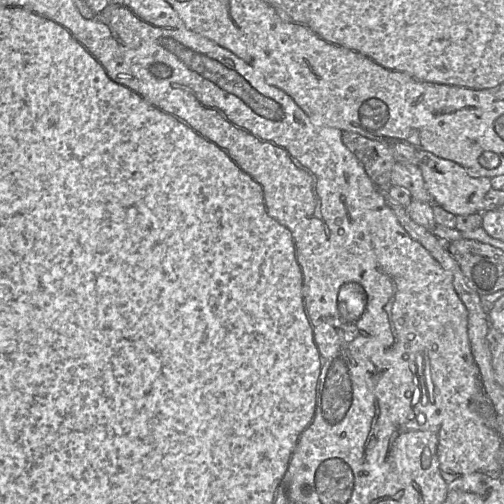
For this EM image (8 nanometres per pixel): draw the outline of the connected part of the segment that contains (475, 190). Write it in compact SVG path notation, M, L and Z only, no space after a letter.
M419 150L417 153L418 166L434 204L454 215L468 215L485 211L483 210L483 200L486 193L492 188L489 177L472 174L458 163L439 157L430 151Z

